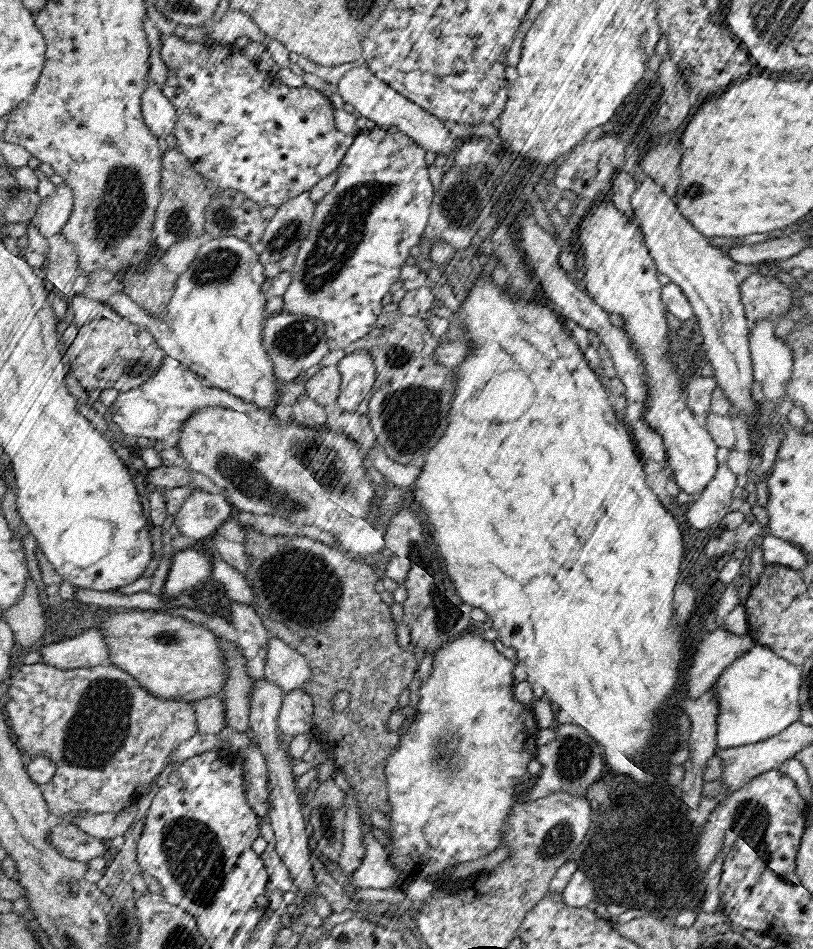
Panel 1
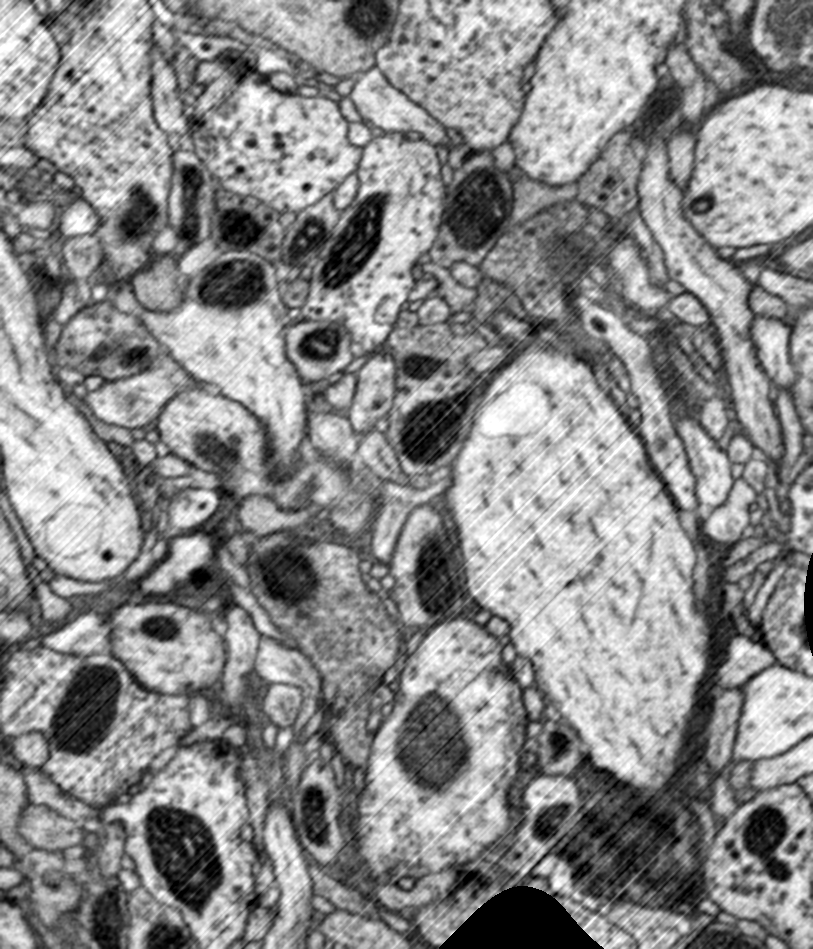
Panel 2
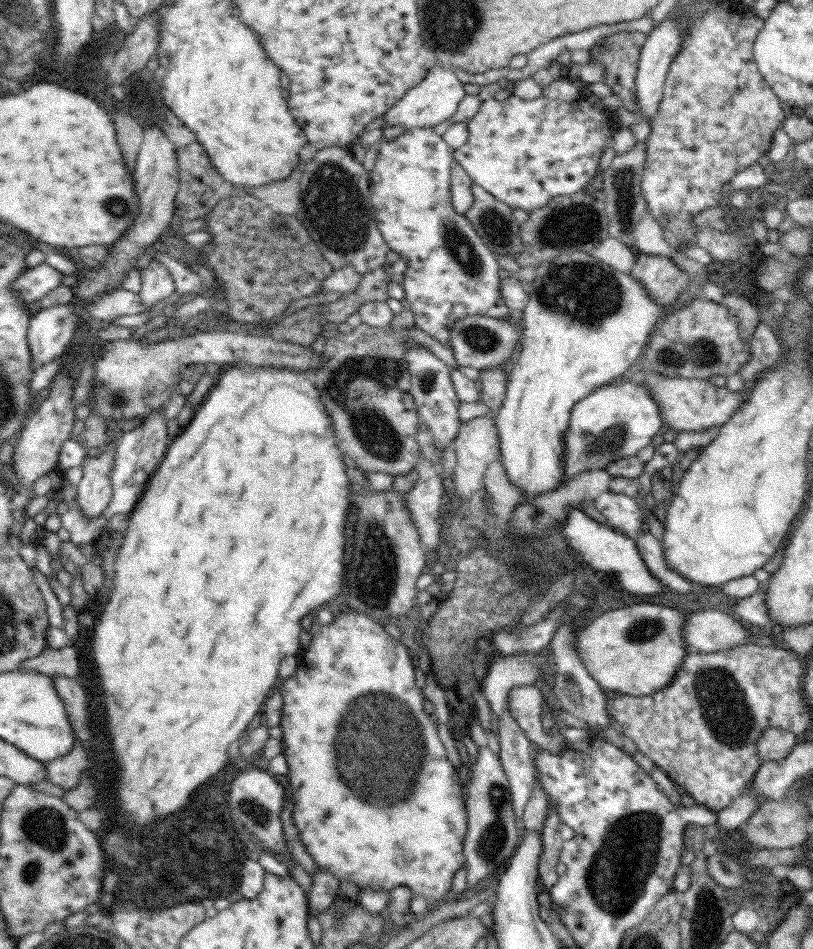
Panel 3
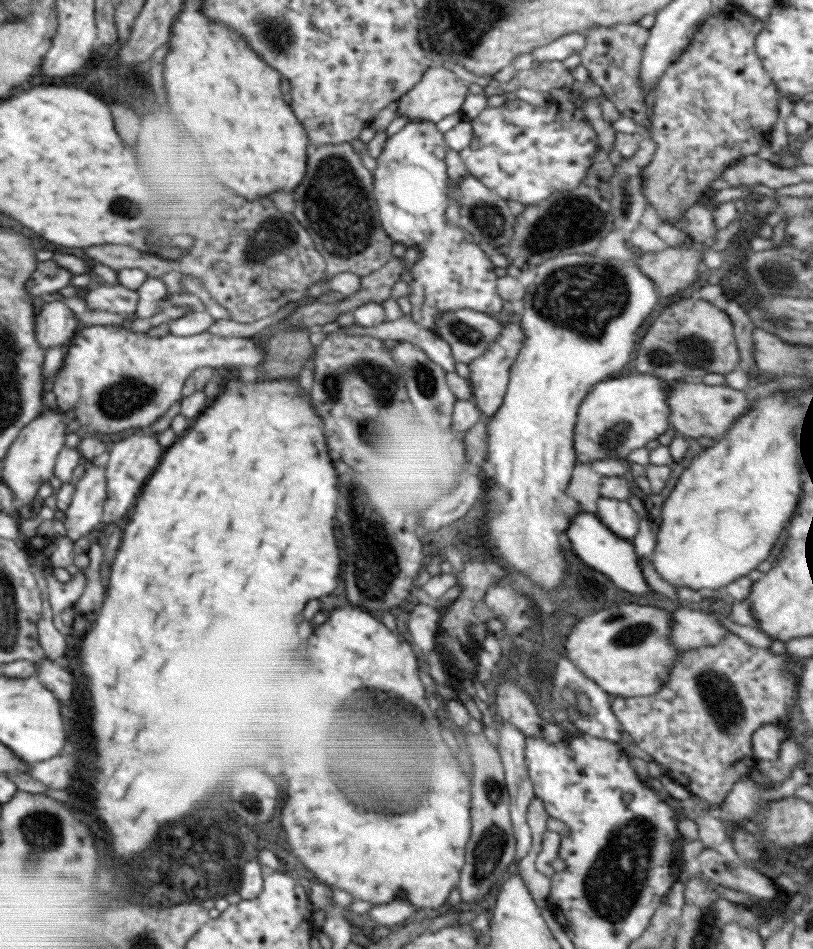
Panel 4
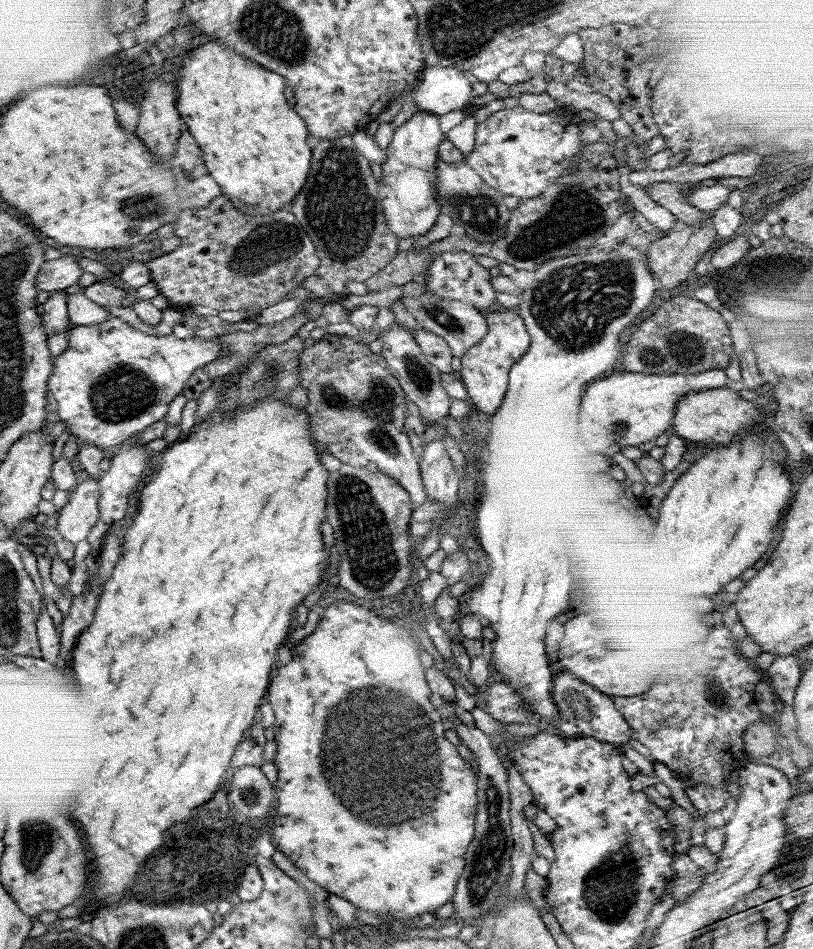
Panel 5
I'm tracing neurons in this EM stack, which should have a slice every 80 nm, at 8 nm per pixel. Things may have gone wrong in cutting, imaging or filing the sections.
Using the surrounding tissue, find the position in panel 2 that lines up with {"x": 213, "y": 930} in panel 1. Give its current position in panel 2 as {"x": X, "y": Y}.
{"x": 199, "y": 919}

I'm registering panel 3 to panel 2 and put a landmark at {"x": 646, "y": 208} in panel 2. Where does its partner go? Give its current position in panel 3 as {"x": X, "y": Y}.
{"x": 166, "y": 208}

